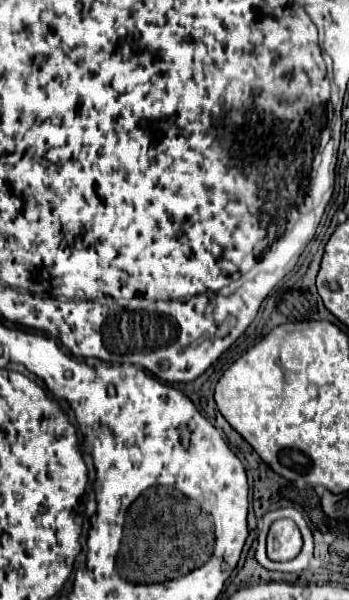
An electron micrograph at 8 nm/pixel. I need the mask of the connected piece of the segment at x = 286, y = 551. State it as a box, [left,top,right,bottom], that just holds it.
[267,519,303,561]

